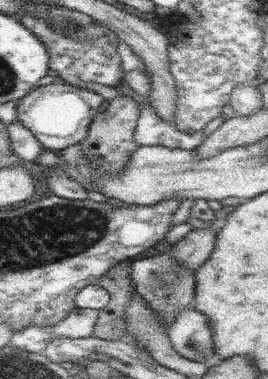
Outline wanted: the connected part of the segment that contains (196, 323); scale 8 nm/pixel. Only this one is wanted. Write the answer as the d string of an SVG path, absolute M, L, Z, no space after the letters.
M193 304L181 308L167 330L173 348L181 356L203 362L215 354L211 324L203 312L193 308Z

